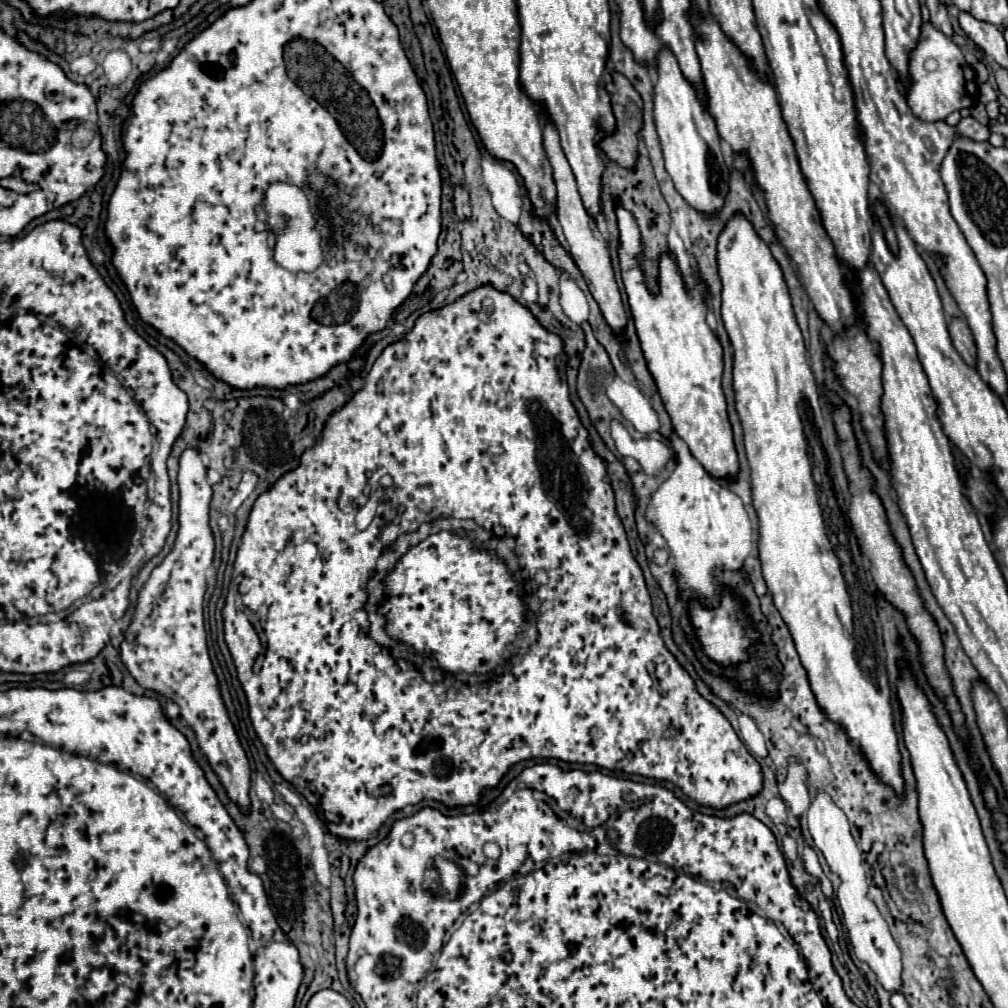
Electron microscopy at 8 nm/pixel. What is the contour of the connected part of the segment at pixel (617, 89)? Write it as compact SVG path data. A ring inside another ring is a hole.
M613 74L613 82L607 90L611 94L617 130L599 146L609 160L627 170L635 170L639 156L639 132L643 128L643 100L623 74Z

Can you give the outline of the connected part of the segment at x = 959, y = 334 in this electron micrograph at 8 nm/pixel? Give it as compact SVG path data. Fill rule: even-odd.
M951 318L949 336L951 336L951 342L953 342L955 350L961 354L961 358L969 366L975 366L975 342L973 342L973 336L971 336L971 330L969 330L967 322L963 322L959 318Z

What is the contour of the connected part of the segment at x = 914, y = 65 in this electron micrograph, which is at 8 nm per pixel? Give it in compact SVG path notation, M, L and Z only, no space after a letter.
M923 22L921 36L915 50L909 56L909 84L905 90L905 98L913 114L927 122L945 120L945 112L955 112L963 108L973 108L977 102L977 82L973 68L965 62L963 52L955 42L949 40L941 30L937 30L931 22Z

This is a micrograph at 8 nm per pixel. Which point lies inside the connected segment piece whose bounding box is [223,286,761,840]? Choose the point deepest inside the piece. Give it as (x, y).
(367, 731)

